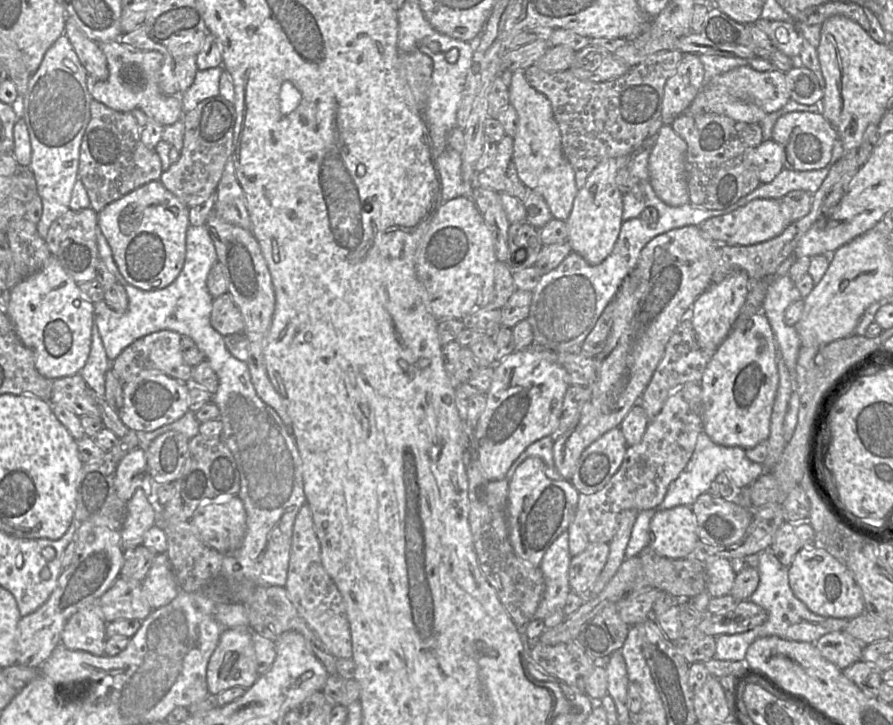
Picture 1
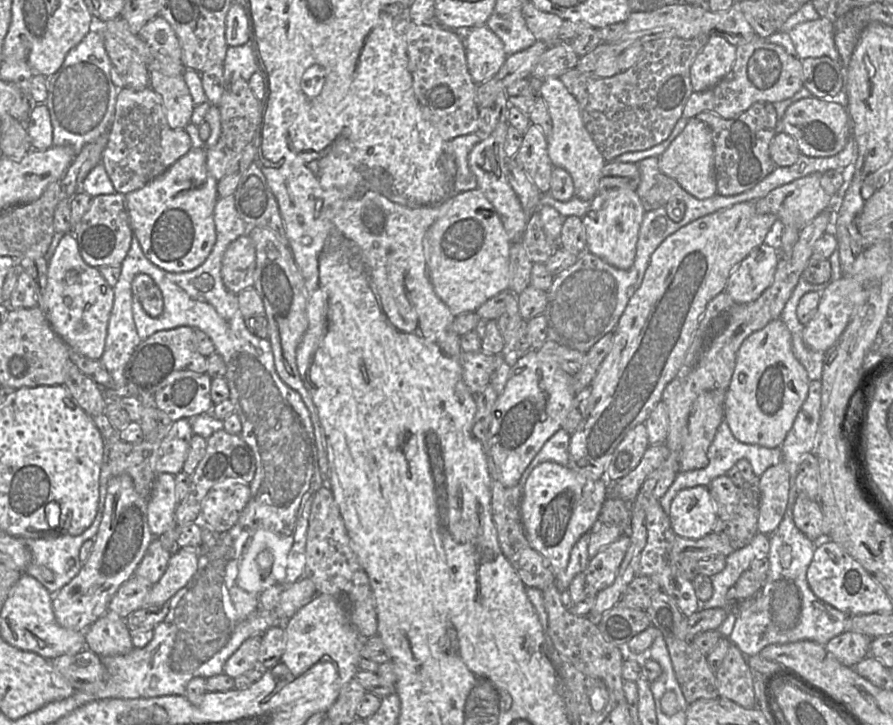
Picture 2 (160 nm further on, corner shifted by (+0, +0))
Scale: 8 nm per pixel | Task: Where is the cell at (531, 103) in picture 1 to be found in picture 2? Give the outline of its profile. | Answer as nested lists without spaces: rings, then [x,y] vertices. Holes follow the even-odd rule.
[[[558,77],[542,79],[537,96],[544,100],[552,121],[551,133],[546,138],[548,156],[554,168],[562,168],[570,174],[574,197],[592,200],[598,193],[600,175],[607,162],[584,126],[578,101]]]

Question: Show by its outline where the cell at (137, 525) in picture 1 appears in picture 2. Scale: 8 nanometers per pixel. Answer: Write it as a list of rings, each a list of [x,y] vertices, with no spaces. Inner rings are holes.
[[[158,474],[152,482],[147,510],[148,525],[155,538],[170,527],[178,503],[179,499],[175,493],[175,475]]]

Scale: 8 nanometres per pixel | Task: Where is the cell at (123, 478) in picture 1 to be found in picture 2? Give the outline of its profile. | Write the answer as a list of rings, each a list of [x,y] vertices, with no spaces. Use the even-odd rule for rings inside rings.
[[[189,418],[175,421],[163,437],[156,457],[156,474],[178,474],[184,465],[192,436]]]

